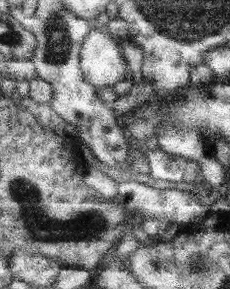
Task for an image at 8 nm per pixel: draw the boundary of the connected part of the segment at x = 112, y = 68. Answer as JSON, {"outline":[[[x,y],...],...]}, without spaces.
{"outline":[[[95,26],[81,48],[81,70],[84,79],[97,90],[113,88],[127,80],[127,63],[119,45]]]}

